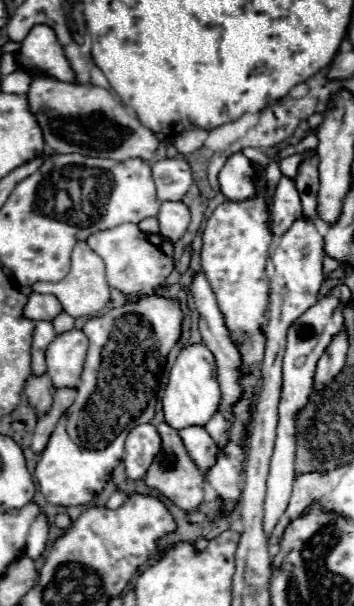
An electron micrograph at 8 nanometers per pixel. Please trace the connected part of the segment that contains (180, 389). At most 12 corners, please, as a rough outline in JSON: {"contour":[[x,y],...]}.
{"contour":[[204,344],[182,348],[164,392],[174,430],[218,412],[216,362]]}

